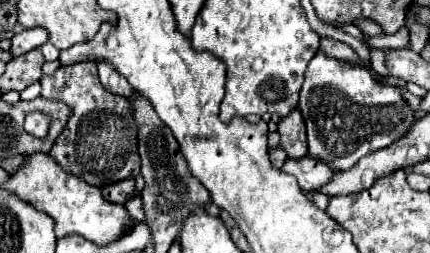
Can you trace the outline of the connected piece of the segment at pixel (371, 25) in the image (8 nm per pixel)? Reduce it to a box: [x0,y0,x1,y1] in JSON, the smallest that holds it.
[355,20,383,36]

